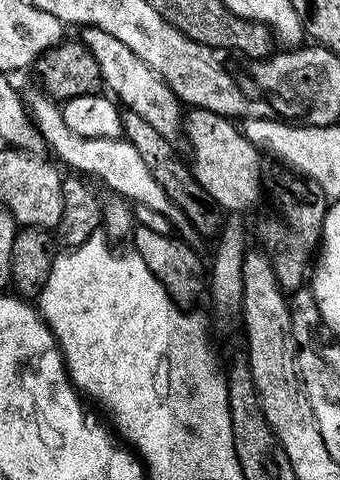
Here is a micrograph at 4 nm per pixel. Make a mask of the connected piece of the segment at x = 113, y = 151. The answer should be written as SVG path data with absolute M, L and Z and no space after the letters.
M35 88L35 90L25 92L24 103L45 147L51 148L55 156L70 167L67 169L92 178L95 178L95 175L114 191L115 195L128 202L148 206L150 210L159 211L164 218L168 218L171 227L181 239L192 242L195 237L197 238L197 229L191 226L191 222L184 212L168 198L164 188L157 185L156 178L152 177L151 170L145 165L144 158L131 143L128 143L124 138L86 139L83 135L72 133L72 130L64 123L61 107L39 89Z

